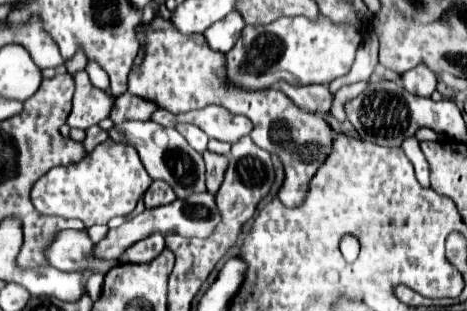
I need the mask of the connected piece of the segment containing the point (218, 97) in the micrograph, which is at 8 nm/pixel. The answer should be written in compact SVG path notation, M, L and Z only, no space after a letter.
M153 19L147 27L139 27L139 41L147 43L143 65L129 73L129 93L147 99L173 115L187 113L193 109L203 109L207 105L221 105L231 113L245 115L253 123L251 139L257 147L277 155L285 169L285 181L279 189L279 199L287 207L295 207L303 201L307 185L315 171L323 165L329 147L329 125L319 117L301 111L283 91L279 89L259 89L251 91L239 87L227 79L225 55L211 51L201 33L183 35L175 31L175 25L167 19Z

